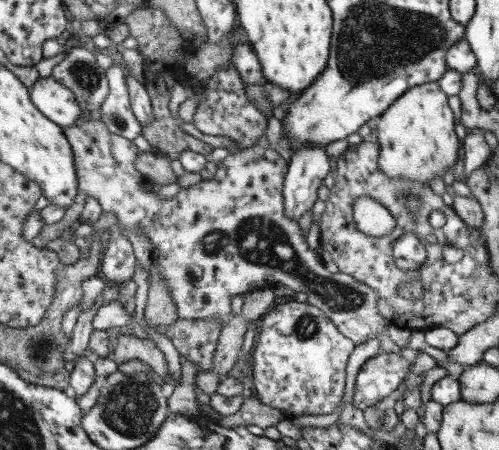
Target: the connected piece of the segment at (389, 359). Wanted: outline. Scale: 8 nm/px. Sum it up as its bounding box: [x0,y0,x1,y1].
[355,352,411,411]

